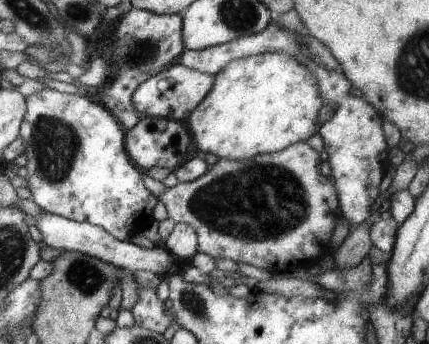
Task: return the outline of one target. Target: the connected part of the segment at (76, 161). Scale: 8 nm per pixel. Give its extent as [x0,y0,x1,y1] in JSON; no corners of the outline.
[18,89,157,242]

